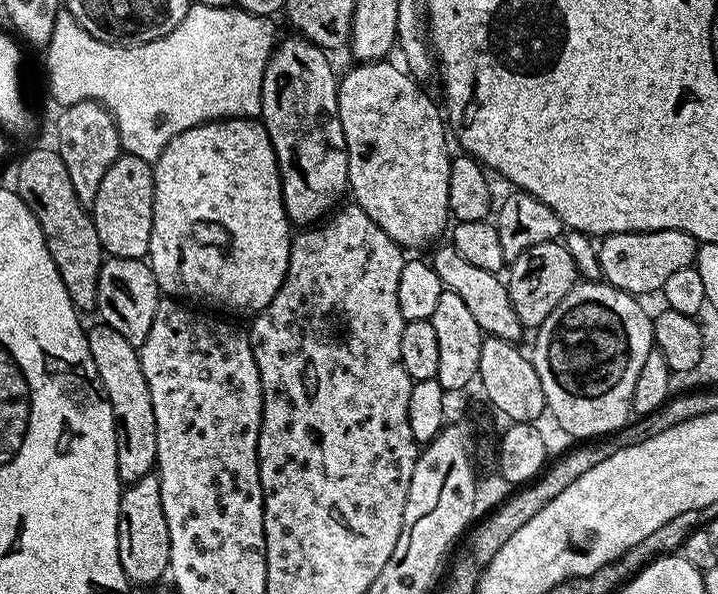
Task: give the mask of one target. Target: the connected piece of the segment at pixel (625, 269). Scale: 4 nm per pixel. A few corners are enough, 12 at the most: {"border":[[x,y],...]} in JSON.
{"border":[[682,230],[599,241],[600,272],[634,297],[659,293],[696,262]]}

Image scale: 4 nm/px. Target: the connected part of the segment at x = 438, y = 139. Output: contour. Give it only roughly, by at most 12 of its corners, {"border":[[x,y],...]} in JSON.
{"border":[[399,63],[336,97],[351,199],[405,250],[450,224],[441,105]]}

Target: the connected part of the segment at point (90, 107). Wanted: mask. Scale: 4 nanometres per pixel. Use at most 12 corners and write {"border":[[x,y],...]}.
{"border":[[96,100],[59,109],[56,141],[78,202],[91,206],[122,155]]}

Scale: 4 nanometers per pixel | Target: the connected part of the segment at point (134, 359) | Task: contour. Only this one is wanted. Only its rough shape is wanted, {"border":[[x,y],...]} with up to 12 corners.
{"border":[[103,322],[90,358],[116,419],[125,485],[156,466],[156,423],[138,348]]}

